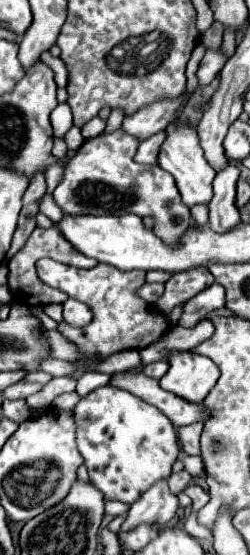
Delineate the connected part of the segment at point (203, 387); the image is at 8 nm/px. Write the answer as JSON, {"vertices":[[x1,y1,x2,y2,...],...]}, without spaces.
{"vertices":[[188,350,172,354,168,364,170,368,162,376,160,386,190,402,202,402,220,378,220,370,210,358]]}

